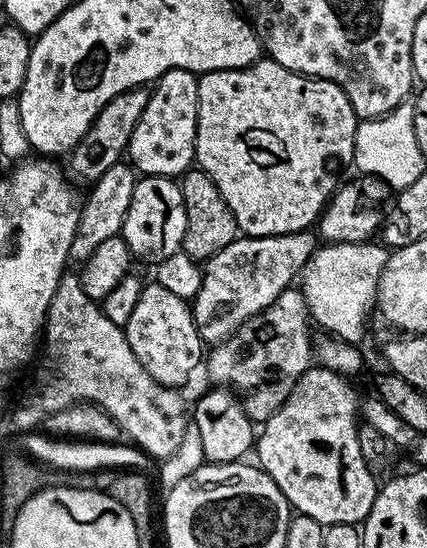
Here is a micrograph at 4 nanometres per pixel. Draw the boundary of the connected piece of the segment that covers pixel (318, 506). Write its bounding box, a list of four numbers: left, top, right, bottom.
[254,367,378,528]

